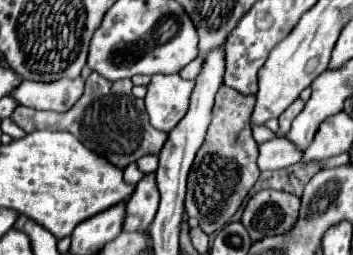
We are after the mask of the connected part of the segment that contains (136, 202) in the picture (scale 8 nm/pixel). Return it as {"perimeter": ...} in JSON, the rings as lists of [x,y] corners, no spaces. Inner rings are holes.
{"perimeter":[[[148,173],[134,191],[134,197],[126,203],[126,217],[122,223],[122,231],[144,231],[154,221],[156,209],[158,209],[158,189],[156,179],[152,173]]]}

